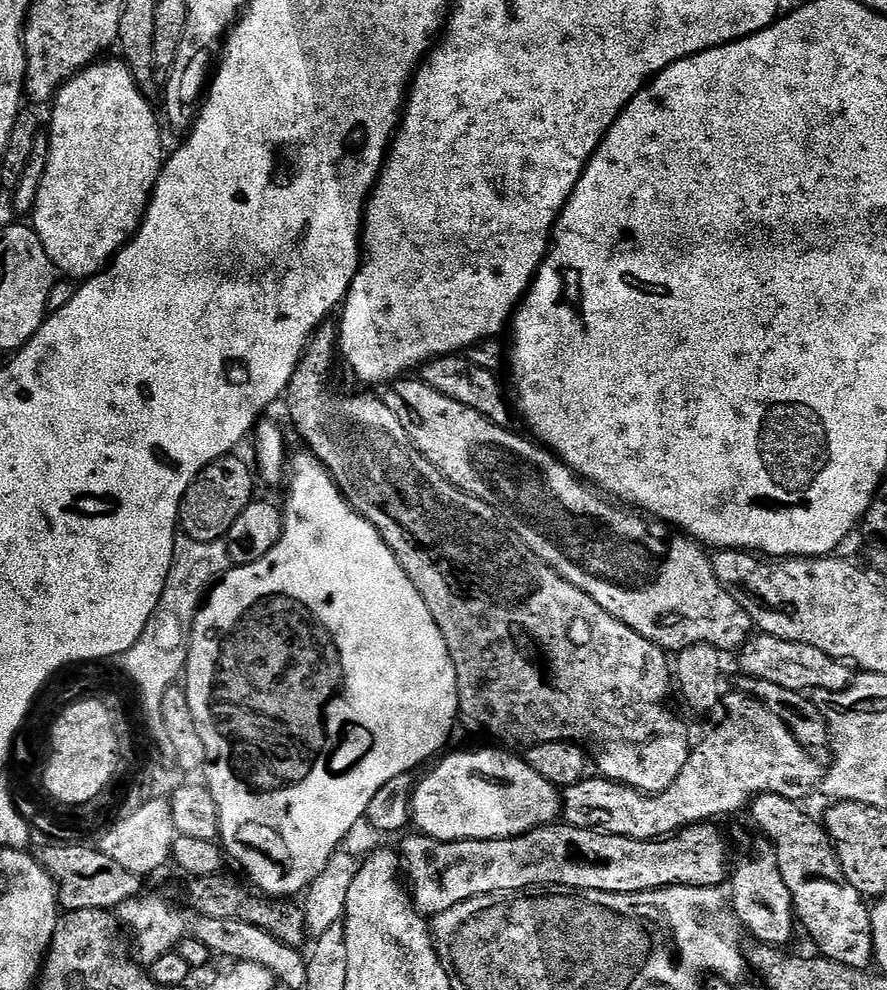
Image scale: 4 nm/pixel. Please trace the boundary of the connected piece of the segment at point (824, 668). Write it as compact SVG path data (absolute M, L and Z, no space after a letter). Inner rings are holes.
M761 635L759 639L753 641L754 648L742 660L743 671L747 675L772 682L785 690L803 694L844 692L854 684L852 679L854 672L849 665L822 654L822 650L814 650L814 646L806 646L800 642L786 642L773 636Z

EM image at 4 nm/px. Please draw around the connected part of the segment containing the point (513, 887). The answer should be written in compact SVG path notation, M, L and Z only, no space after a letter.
M414 834L401 842L399 851L405 860L407 875L409 872L412 880L412 894L417 909L429 919L433 933L439 939L453 939L465 923L475 916L528 892L524 880L528 880L528 874L534 874L534 868L523 856L510 861L478 862L469 868L467 874L466 866L460 860L434 860L432 852L436 842L426 835Z

